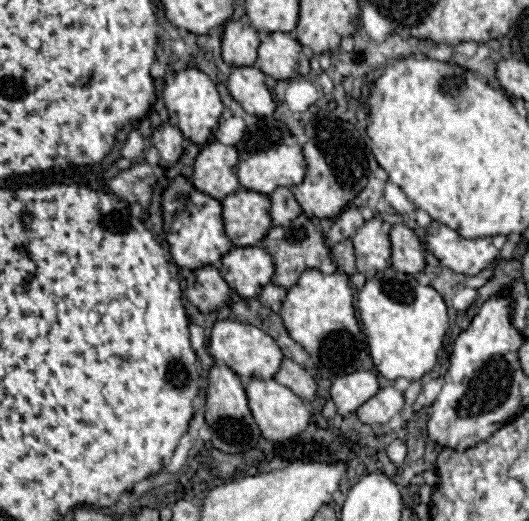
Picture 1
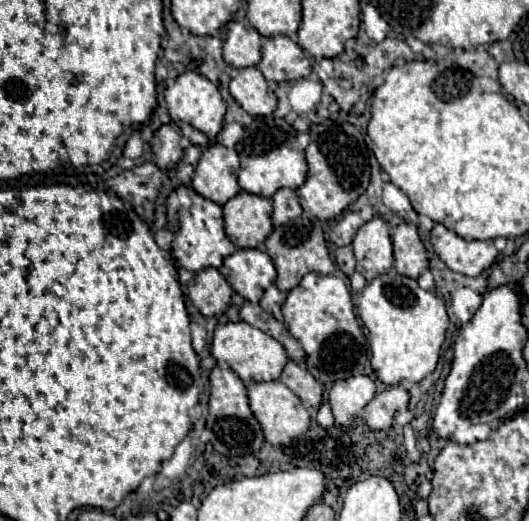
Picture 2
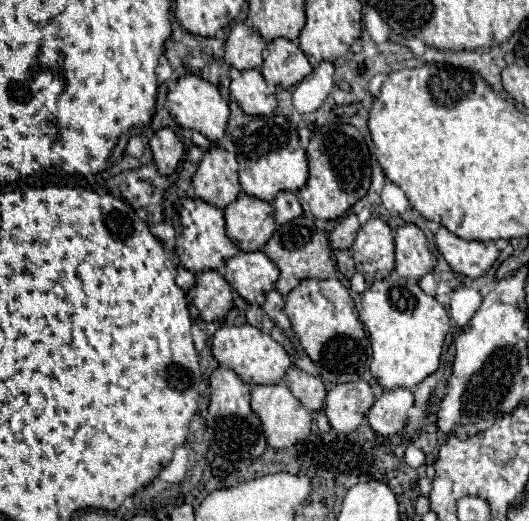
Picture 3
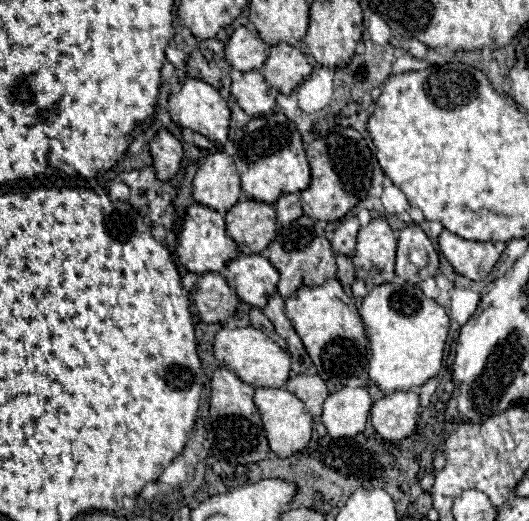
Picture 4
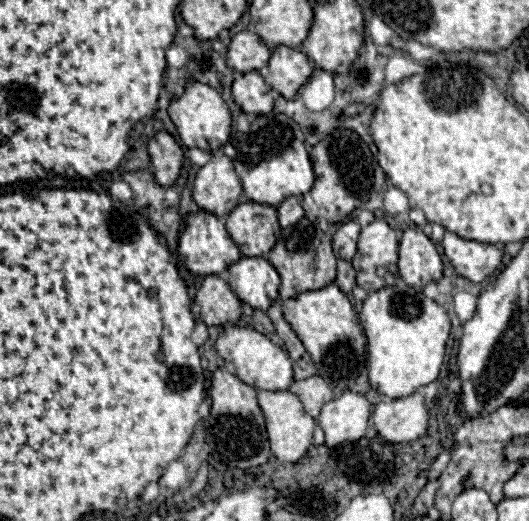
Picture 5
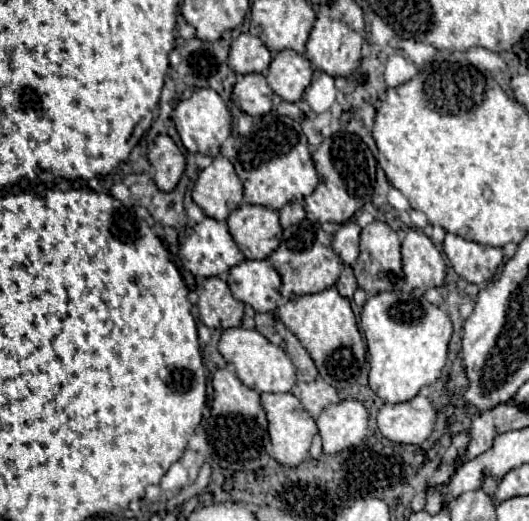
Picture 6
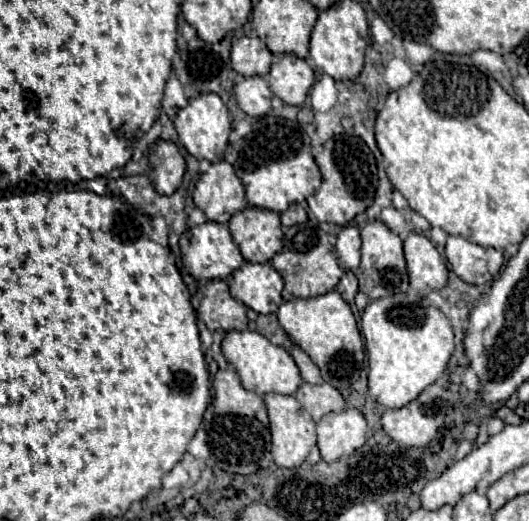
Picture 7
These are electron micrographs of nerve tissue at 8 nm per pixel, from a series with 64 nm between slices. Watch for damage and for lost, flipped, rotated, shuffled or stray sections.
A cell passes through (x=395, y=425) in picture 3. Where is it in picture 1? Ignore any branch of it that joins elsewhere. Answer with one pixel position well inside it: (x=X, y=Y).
(x=388, y=401)

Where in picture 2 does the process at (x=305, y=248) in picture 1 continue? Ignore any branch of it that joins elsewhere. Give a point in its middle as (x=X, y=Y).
(x=299, y=248)

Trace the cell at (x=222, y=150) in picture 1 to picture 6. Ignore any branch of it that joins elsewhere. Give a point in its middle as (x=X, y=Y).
(x=218, y=192)

